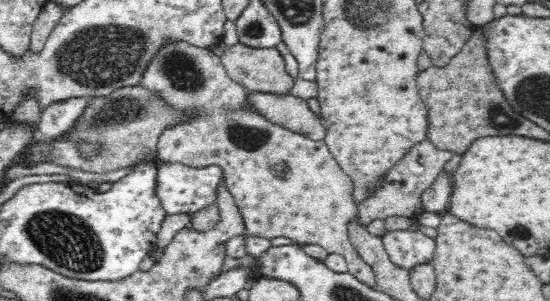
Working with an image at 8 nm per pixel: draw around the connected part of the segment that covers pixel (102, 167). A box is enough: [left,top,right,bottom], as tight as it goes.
[16,84,197,174]

